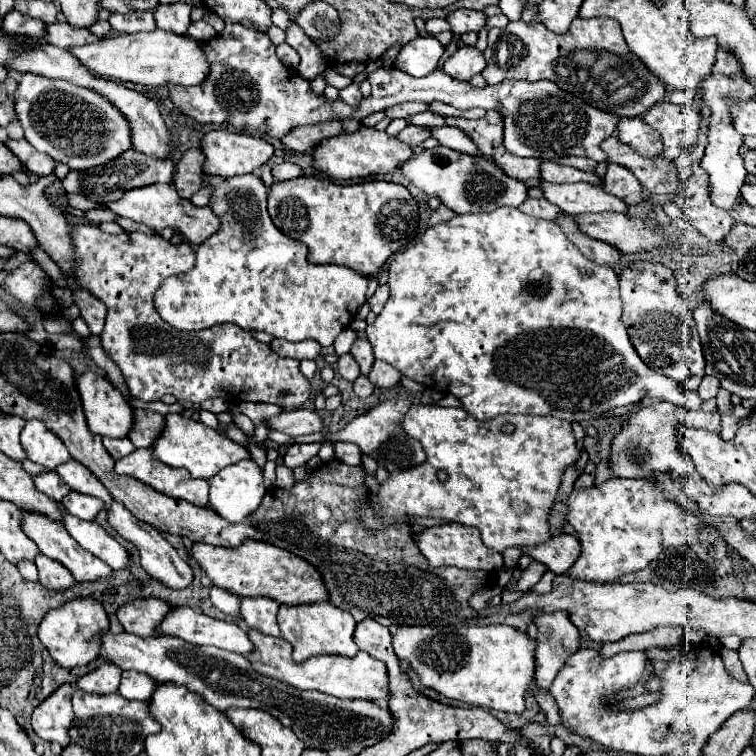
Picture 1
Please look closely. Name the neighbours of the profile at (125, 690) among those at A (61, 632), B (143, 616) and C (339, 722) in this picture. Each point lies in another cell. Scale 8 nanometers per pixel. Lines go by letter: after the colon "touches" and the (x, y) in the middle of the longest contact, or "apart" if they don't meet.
A: apart
B: apart
C: touches (142, 673)

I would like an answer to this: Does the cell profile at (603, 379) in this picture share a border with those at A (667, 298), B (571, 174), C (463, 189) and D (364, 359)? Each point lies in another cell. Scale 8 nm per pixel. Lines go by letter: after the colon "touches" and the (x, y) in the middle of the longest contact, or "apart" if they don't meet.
A: touches (631, 343)
B: apart
C: touches (487, 211)
D: touches (370, 347)

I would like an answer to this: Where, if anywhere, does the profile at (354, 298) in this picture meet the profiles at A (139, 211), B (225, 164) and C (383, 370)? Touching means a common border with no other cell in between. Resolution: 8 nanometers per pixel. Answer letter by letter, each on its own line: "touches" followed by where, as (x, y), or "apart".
A: touches (218, 230)
B: touches (232, 176)
C: apart

